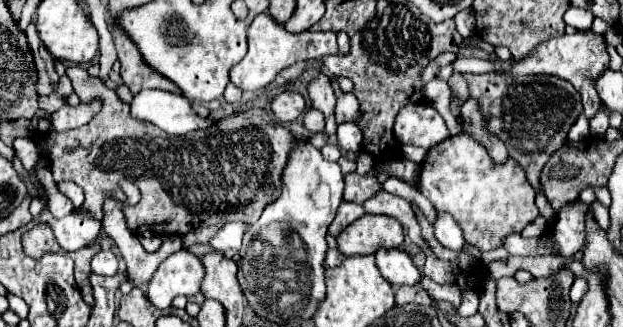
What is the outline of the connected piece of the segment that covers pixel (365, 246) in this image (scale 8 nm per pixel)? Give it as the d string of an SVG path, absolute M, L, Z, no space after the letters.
M363 214L337 236L337 250L349 256L375 254L377 248L399 248L403 244L403 226L389 216Z

